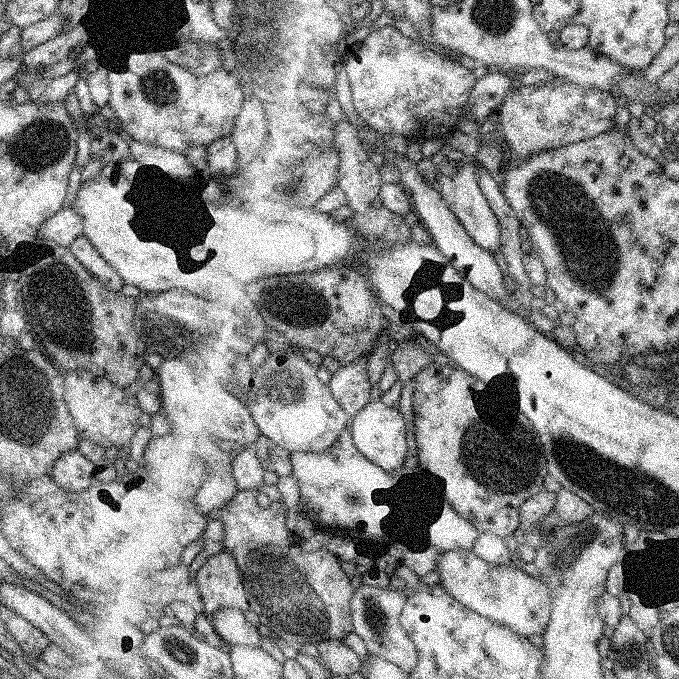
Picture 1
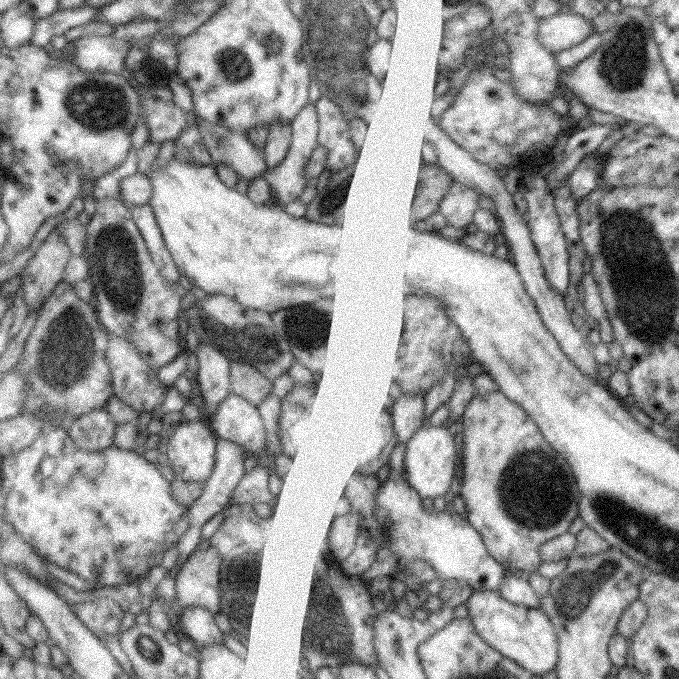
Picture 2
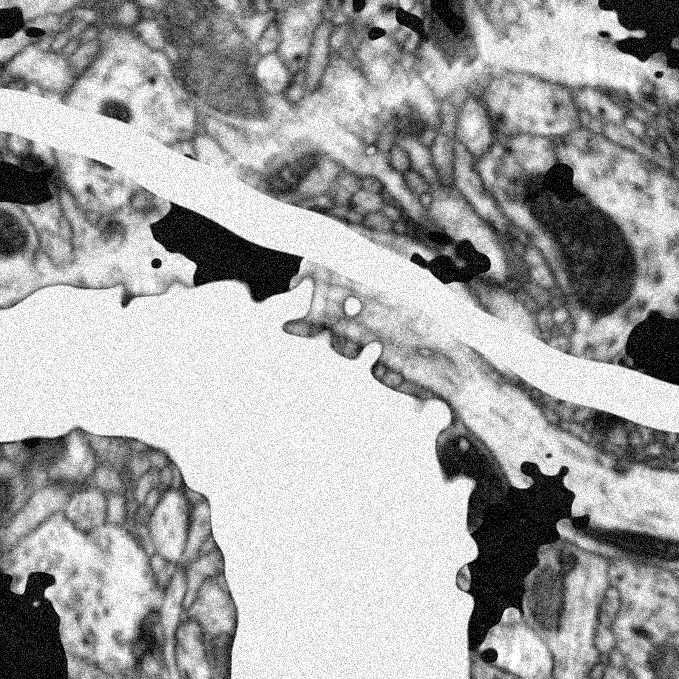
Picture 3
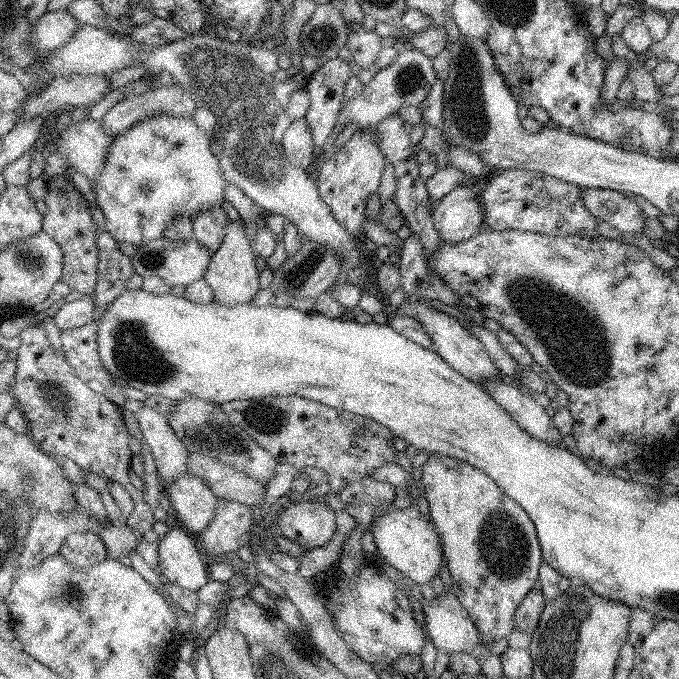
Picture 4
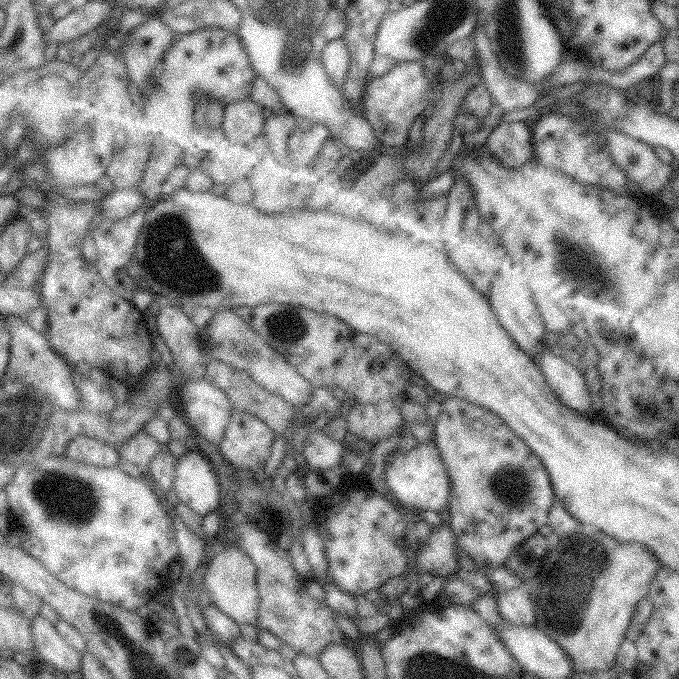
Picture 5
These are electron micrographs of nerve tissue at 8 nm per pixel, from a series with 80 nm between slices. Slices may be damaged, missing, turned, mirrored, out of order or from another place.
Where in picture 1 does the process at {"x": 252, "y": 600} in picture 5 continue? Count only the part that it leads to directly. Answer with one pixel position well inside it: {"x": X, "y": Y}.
{"x": 220, "y": 582}

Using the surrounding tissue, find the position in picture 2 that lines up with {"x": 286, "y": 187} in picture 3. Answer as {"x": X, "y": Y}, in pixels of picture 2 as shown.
{"x": 341, "y": 197}

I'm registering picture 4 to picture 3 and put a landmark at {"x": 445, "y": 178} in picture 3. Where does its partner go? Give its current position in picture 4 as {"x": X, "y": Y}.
{"x": 417, "y": 273}

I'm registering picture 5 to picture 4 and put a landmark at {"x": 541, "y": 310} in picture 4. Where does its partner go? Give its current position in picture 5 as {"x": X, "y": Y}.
{"x": 567, "y": 258}

